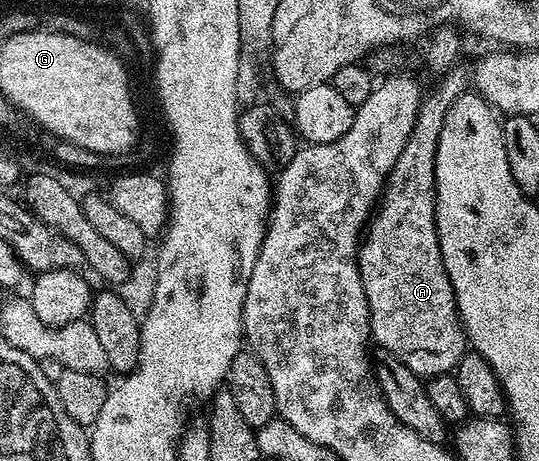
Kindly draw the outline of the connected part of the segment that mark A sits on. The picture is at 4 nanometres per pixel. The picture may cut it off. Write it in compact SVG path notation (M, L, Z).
M456 65L450 69L434 82L437 84L430 91L428 89L422 94L414 128L390 171L384 191L381 192L380 202L363 232L361 245L357 248L357 264L363 289L367 293L372 342L422 377L450 374L456 368L457 362L467 354L467 340L465 330L461 327L461 314L457 312L457 298L447 277L447 269L443 265L439 249L435 225L437 186L433 169L439 133L443 129L447 113L453 109L454 103L464 96L461 94L471 87L470 72L464 71L462 67Z

